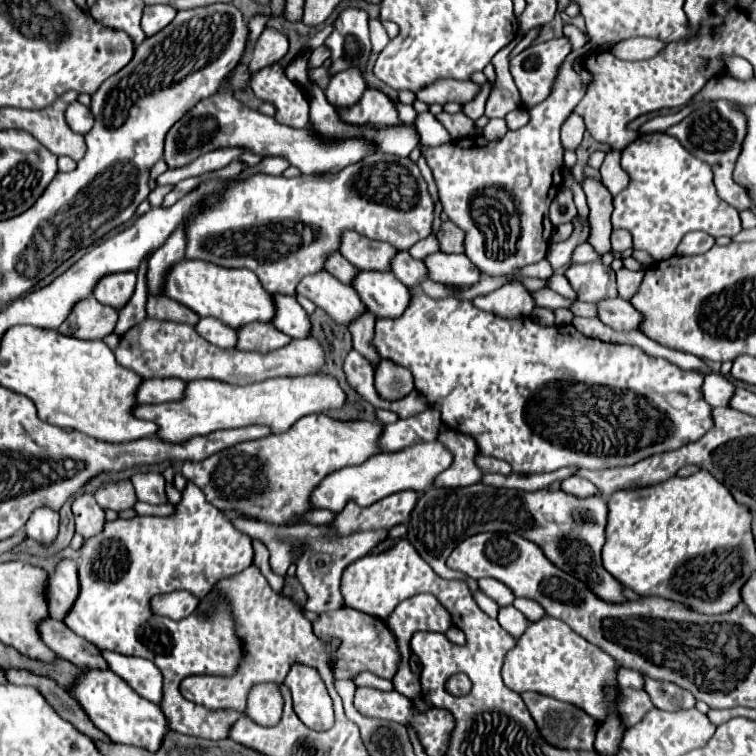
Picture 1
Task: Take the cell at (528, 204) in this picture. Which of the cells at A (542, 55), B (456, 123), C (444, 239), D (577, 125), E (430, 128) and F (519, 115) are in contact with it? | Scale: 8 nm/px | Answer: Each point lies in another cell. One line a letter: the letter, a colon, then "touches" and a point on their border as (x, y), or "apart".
A: touches (552, 84)
B: touches (462, 139)
C: touches (462, 229)
D: touches (560, 128)
E: touches (437, 145)
F: touches (525, 123)

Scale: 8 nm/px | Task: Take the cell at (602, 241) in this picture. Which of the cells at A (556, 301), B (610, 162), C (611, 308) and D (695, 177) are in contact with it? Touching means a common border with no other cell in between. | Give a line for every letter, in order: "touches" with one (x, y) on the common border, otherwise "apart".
A: apart
B: touches (606, 188)
C: apart
D: touches (611, 214)

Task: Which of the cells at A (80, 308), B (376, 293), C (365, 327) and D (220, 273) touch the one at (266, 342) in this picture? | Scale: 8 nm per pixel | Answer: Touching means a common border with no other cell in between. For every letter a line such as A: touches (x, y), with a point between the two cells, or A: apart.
A: apart
B: apart
C: apart
D: touches (254, 322)

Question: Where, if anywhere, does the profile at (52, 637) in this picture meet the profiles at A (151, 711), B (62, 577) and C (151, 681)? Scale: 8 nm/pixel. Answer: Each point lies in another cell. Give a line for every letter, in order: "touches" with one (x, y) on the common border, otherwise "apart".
A: touches (95, 668)
B: touches (55, 618)
C: touches (104, 659)

